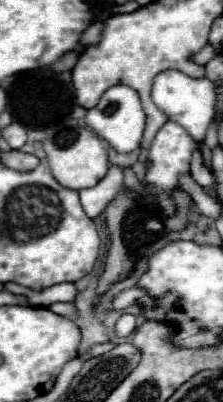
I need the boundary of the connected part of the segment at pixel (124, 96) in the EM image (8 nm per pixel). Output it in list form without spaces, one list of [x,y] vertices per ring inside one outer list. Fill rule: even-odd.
[[[113,86],[109,88],[99,104],[91,110],[87,110],[85,116],[87,126],[99,136],[103,138],[109,146],[113,146],[117,152],[131,152],[139,146],[141,136],[143,136],[143,126],[145,126],[145,114],[141,108],[141,100],[137,96],[137,92],[133,88],[127,86]]]

